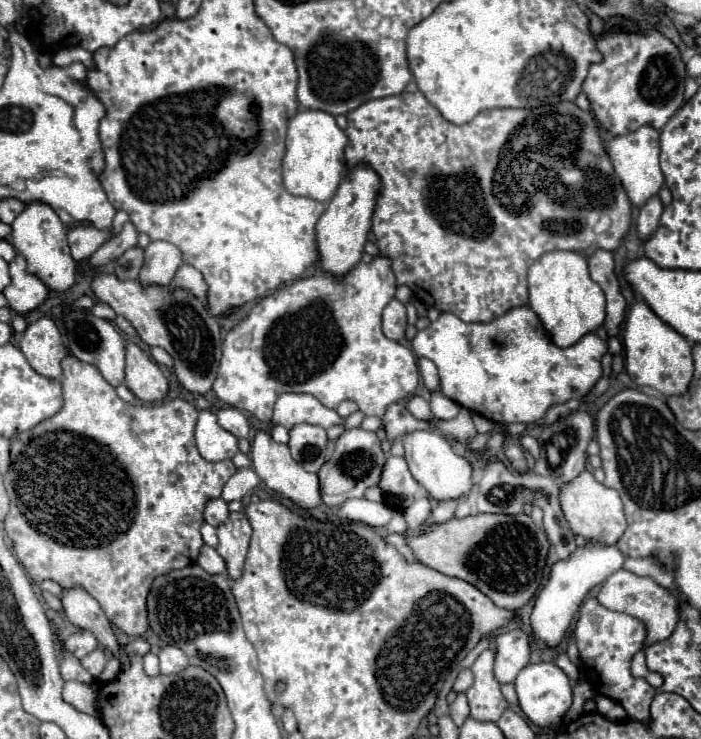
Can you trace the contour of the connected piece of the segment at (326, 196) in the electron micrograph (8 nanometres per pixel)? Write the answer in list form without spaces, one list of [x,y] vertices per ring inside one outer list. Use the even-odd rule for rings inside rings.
[[[300,109],[288,119],[286,153],[282,159],[284,187],[292,195],[304,195],[316,201],[330,201],[346,173],[344,147],[348,143],[346,133],[336,125],[334,115],[320,109]]]

